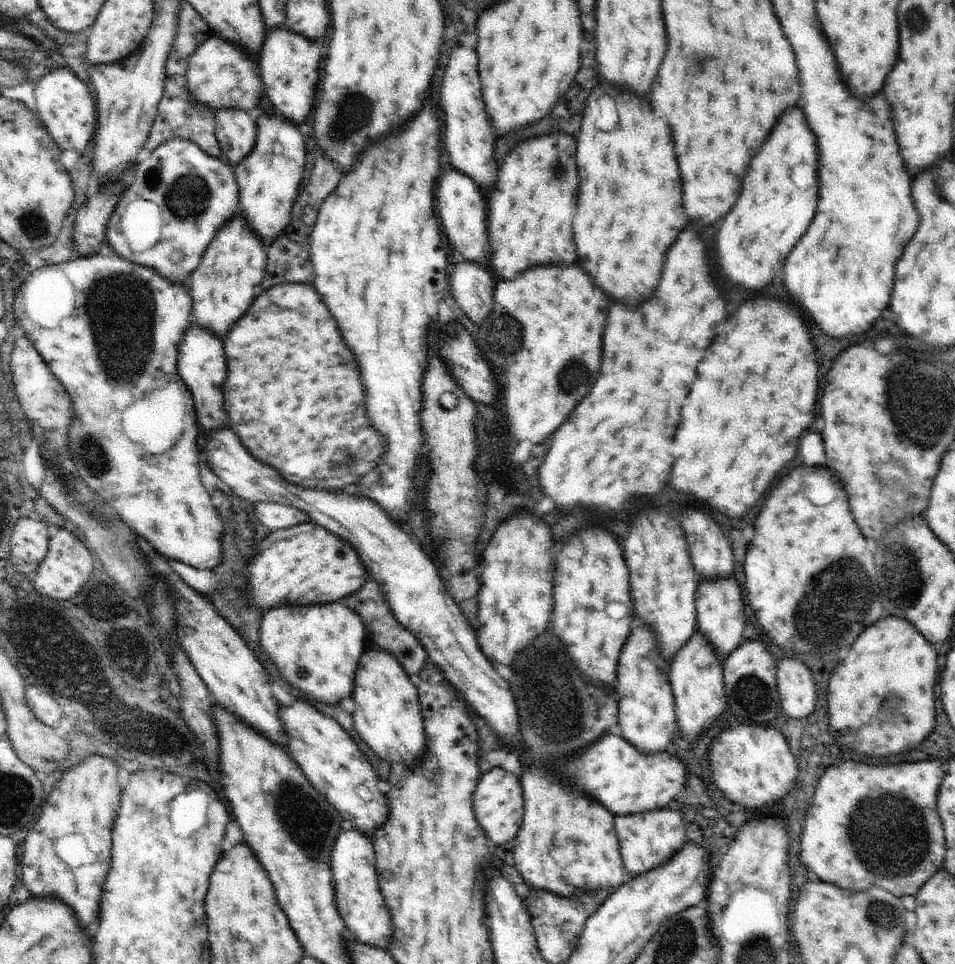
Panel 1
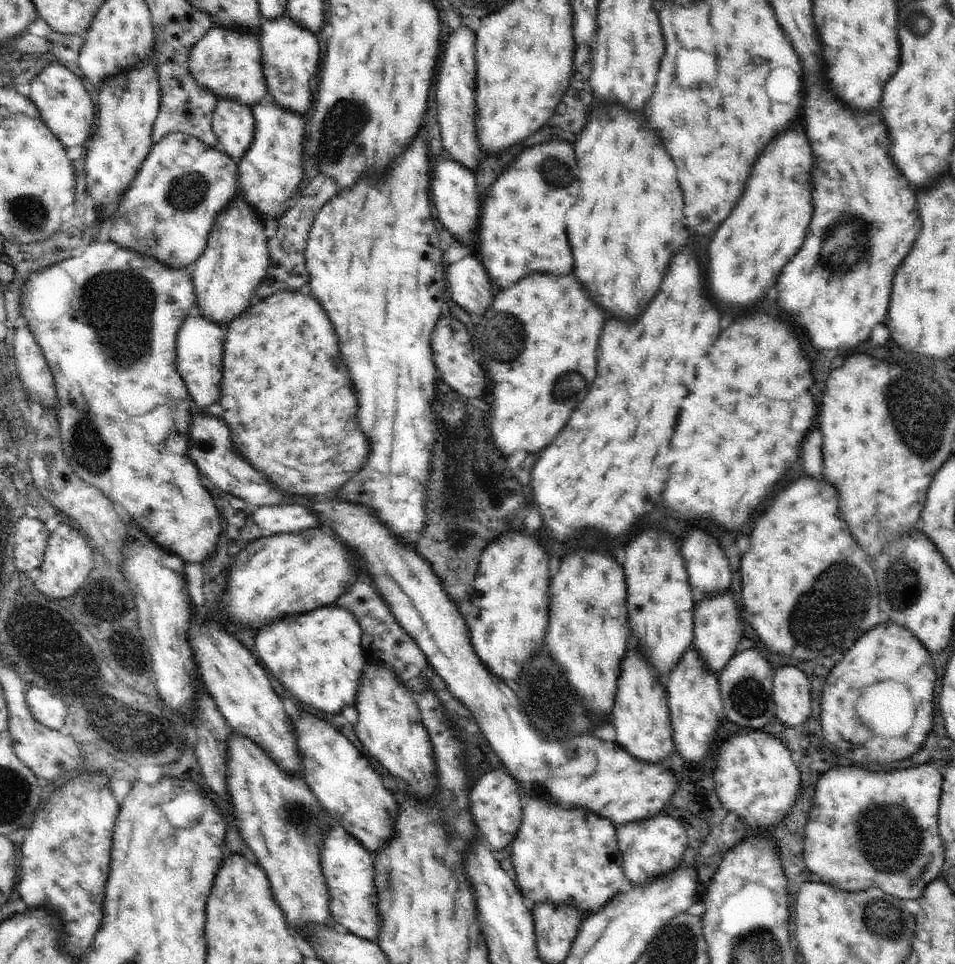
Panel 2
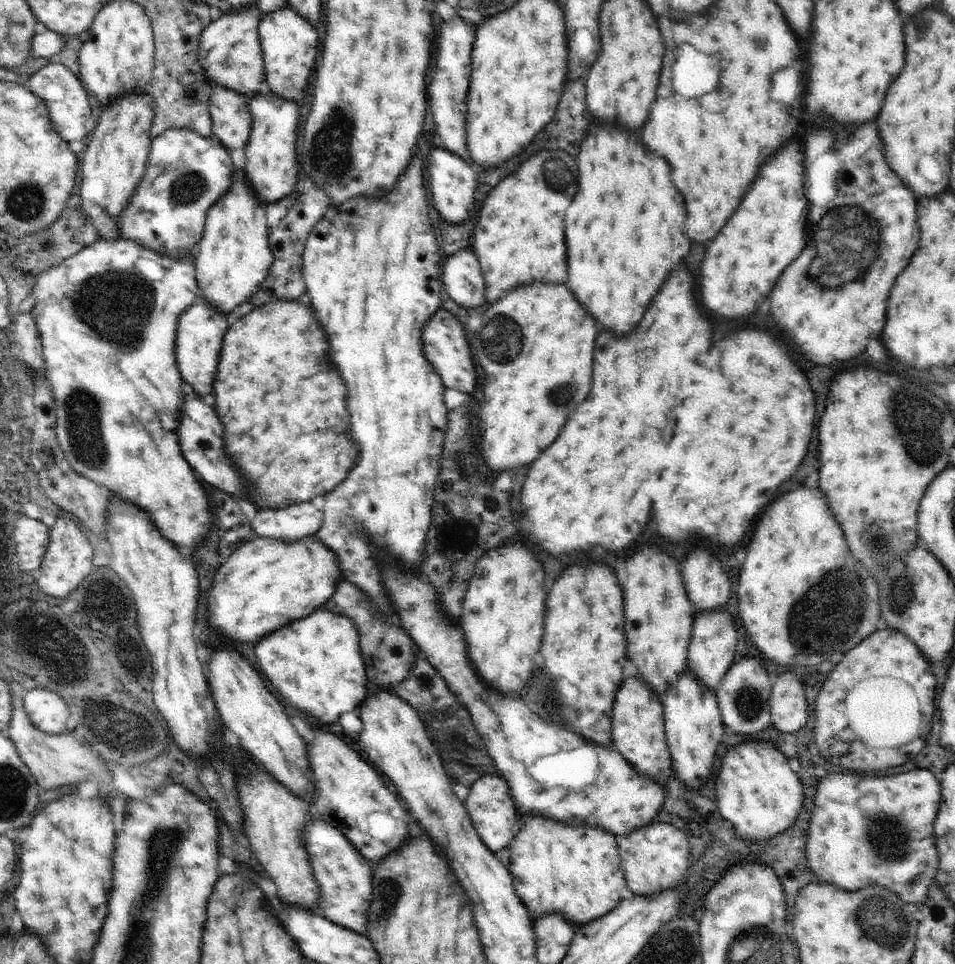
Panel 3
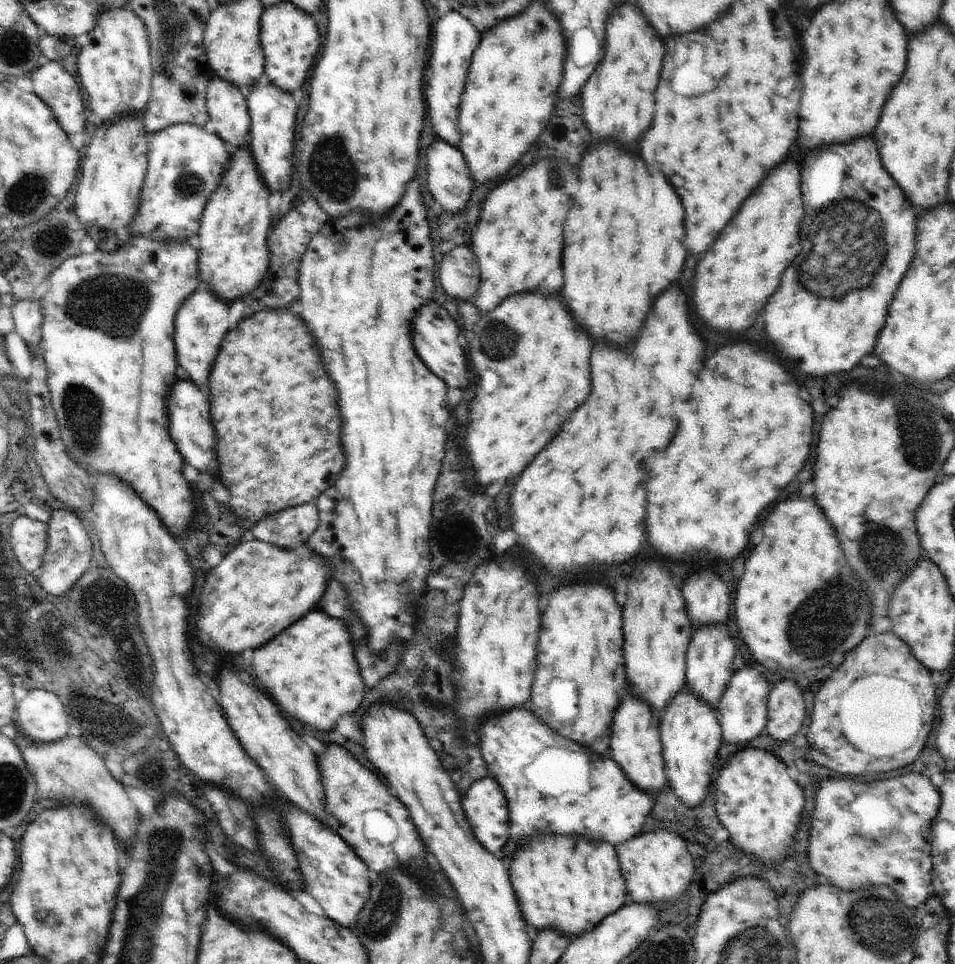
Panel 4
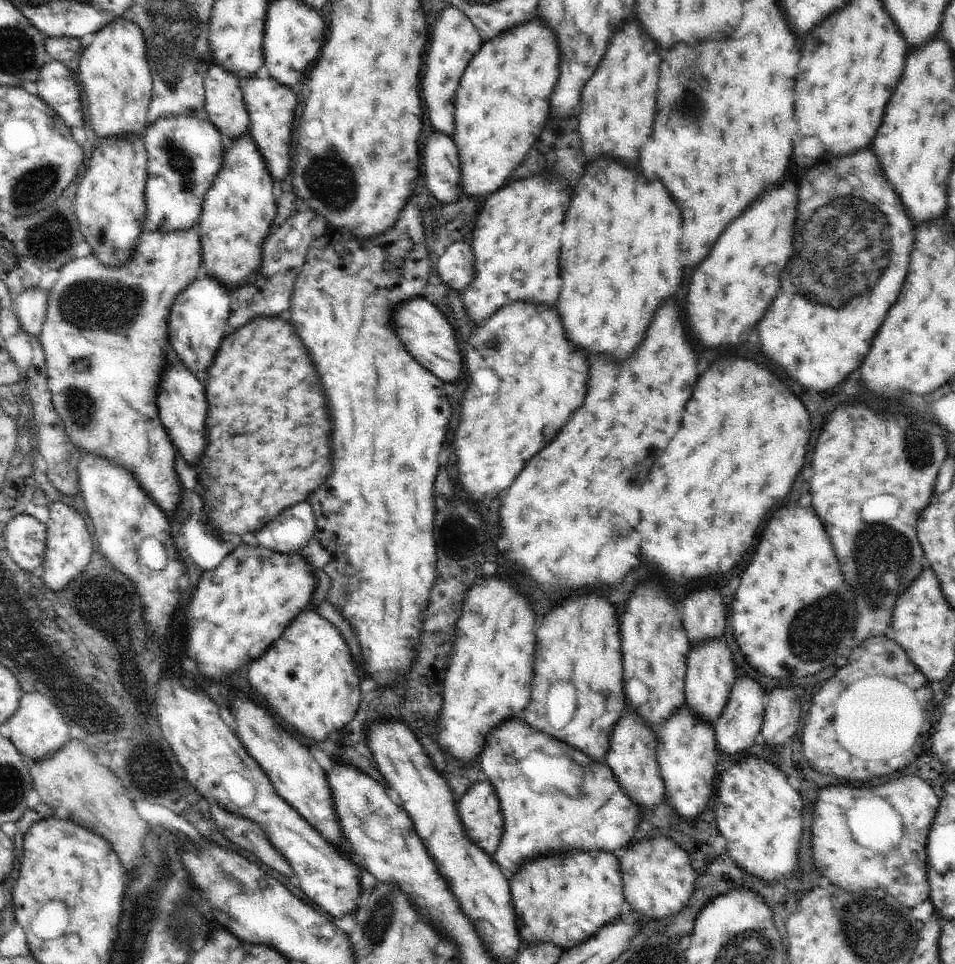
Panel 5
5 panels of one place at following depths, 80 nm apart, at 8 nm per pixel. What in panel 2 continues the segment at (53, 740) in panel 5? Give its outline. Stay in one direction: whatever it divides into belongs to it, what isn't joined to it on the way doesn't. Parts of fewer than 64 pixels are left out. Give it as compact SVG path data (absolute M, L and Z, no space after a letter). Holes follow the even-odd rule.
M28 687L25 700L32 717L40 724L57 731L64 726L67 710L61 698L45 688Z

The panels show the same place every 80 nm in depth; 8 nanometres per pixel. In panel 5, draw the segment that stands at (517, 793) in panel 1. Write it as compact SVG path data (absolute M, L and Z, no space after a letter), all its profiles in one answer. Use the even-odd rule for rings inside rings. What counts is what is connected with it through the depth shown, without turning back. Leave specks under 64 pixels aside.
M488 780L474 784L460 800L460 818L466 834L484 852L494 854L504 834L501 802Z

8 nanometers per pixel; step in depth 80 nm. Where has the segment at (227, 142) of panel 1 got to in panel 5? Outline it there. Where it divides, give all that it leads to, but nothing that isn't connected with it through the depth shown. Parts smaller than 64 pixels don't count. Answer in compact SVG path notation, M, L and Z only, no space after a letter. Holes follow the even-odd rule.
M216 64L206 73L206 120L232 140L239 139L249 130L249 112L242 85L233 74Z

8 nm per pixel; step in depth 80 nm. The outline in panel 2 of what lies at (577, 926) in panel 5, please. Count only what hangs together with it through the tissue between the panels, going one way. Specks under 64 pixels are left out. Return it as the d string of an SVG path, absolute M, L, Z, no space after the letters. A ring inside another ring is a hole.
M534 796L525 797L522 822L519 826L516 838L513 840L513 854L511 860L514 866L513 876L517 887L523 896L530 898L530 900L534 900L534 902L554 902L554 905L572 905L579 909L584 909L585 914L588 916L603 909L608 901L612 901L613 898L620 893L620 886L624 884L625 874L622 869L623 857L621 856L621 850L617 843L616 826L612 821L608 821L599 816L594 816L594 814L586 814L586 812L586 809L562 810L562 808L554 806L554 802L546 802L544 798L534 798Z

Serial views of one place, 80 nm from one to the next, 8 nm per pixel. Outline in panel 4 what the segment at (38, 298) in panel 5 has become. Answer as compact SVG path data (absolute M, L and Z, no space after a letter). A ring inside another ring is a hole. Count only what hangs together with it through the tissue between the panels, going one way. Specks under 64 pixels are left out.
M32 298L18 301L14 305L12 316L15 322L14 331L28 345L34 358L34 355L38 355L40 352L43 321L41 300Z

